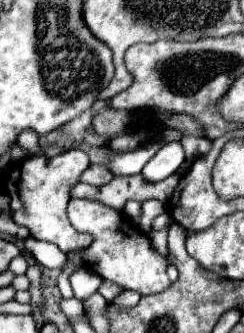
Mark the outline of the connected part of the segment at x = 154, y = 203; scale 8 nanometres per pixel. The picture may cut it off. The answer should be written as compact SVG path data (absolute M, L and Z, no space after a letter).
M148 200L148 202L142 202L141 210L142 215L139 226L144 234L148 234L148 232L152 230L152 220L154 220L158 214L166 212L166 208L164 208L164 204L162 204L160 200Z

